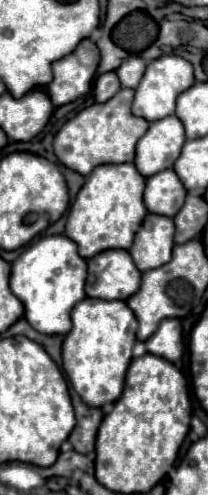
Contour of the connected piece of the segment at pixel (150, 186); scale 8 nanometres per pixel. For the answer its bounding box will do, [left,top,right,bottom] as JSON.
[143,170,187,218]

